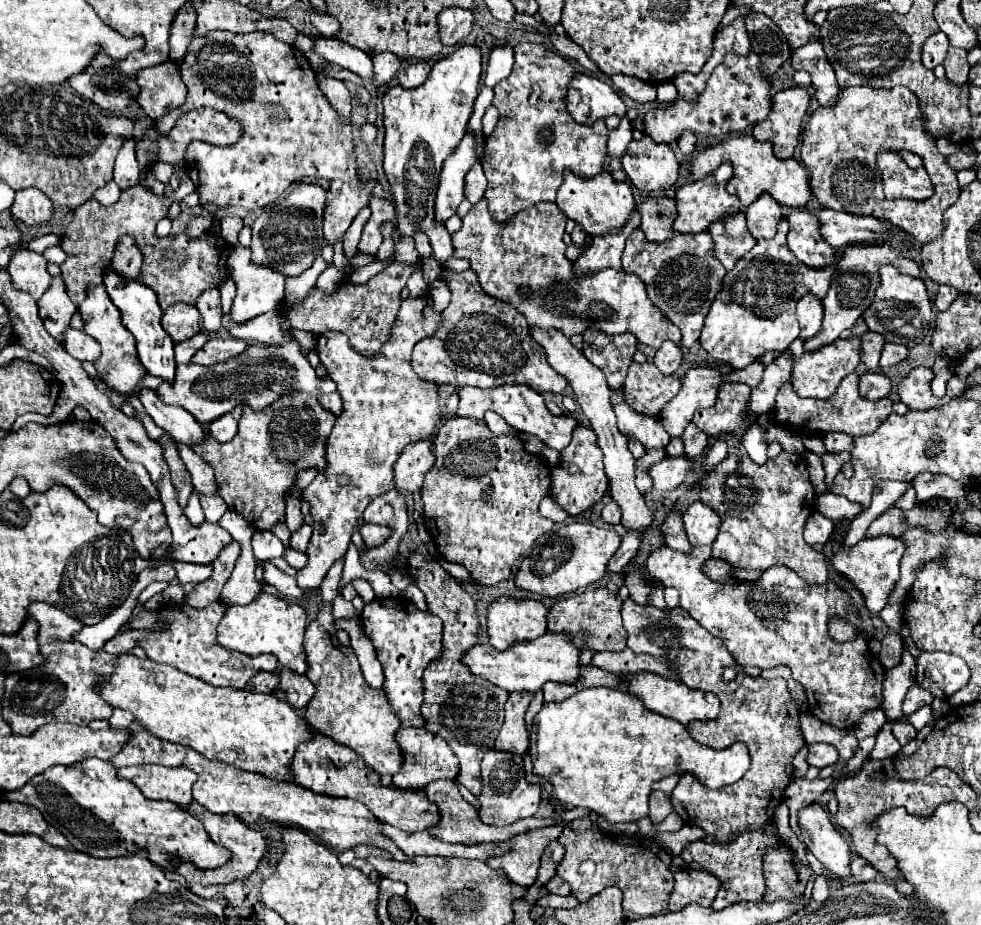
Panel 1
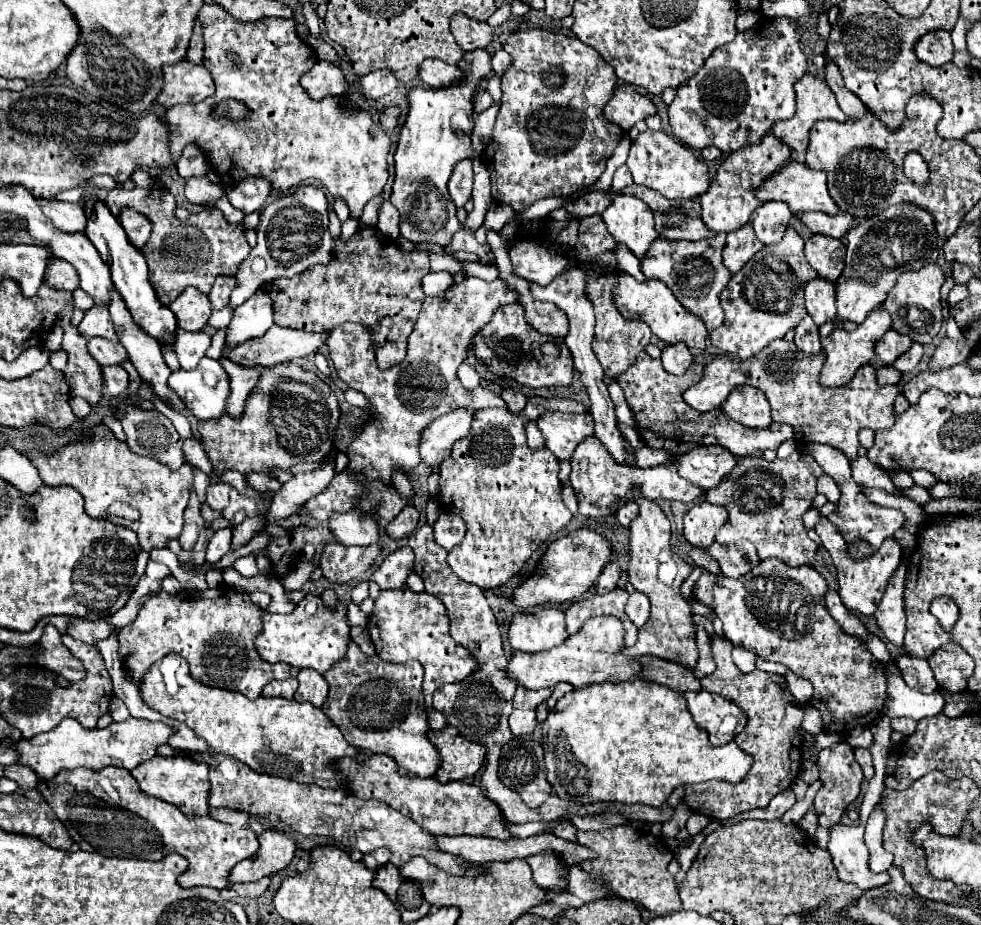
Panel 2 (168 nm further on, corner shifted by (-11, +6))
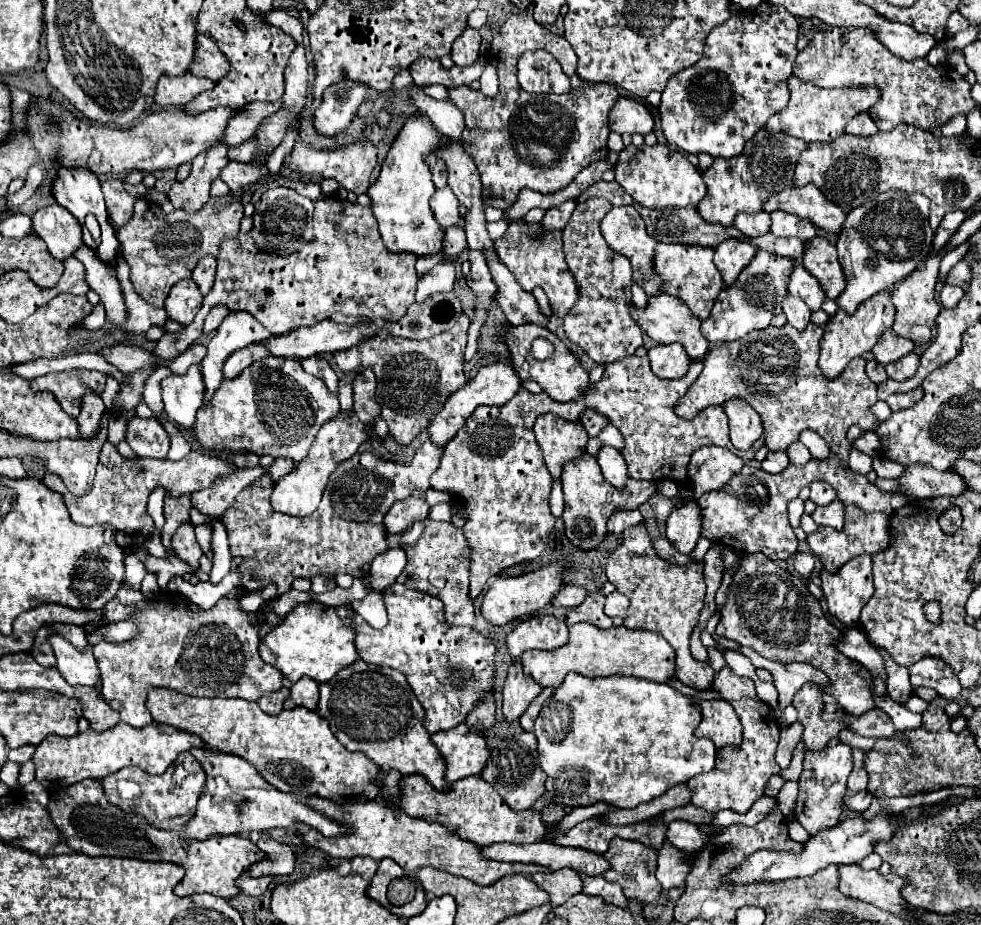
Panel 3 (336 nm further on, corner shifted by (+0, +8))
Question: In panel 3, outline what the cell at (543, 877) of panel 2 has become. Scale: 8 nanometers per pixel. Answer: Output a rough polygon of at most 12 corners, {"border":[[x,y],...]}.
{"border":[[572,869],[536,873],[532,881],[562,905],[582,891],[582,879]]}

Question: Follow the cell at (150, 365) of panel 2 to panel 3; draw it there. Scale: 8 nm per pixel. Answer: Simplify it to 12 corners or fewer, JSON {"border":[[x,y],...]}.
{"border":[[82,245],[76,259],[98,293],[106,319],[124,331],[128,311],[116,271]]}

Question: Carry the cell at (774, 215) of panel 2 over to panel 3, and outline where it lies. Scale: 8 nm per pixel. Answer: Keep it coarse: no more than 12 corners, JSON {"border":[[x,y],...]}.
{"border":[[738,213],[734,227],[746,237],[770,233],[770,213]]}

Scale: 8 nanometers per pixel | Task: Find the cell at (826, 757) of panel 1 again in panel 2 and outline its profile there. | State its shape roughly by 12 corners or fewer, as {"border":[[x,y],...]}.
{"border":[[847,741],[819,751],[819,825],[831,829],[861,791]]}

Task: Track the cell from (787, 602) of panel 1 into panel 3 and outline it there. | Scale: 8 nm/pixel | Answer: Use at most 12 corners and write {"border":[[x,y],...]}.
{"border":[[764,553],[742,557],[718,637],[780,665],[810,663],[828,685],[792,701],[808,751],[874,707],[870,671],[806,583]]}

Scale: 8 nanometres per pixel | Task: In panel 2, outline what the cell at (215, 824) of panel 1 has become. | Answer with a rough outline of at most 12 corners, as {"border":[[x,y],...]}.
{"border":[[273,829],[259,835],[259,855],[235,865],[231,883],[283,871],[297,849]]}

